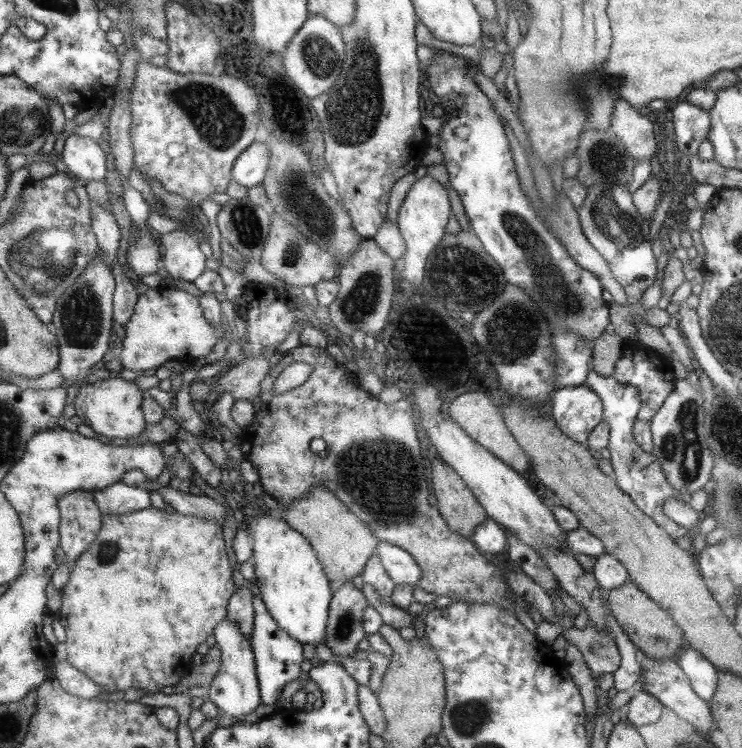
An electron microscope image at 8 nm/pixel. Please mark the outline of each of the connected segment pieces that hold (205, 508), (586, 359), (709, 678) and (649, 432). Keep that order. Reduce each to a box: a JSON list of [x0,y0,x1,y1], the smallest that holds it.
[[157,485,226,527],[553,332,594,389],[675,647,718,703],[613,340,674,453]]

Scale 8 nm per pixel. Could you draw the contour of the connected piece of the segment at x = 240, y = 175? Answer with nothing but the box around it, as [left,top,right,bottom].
[234,140,270,189]

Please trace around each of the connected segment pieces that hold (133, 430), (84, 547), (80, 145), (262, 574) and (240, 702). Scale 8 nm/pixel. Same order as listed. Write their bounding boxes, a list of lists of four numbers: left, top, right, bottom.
[[74,376,146,439],[53,490,103,593],[63,134,109,183],[247,514,333,644],[208,616,260,720]]

